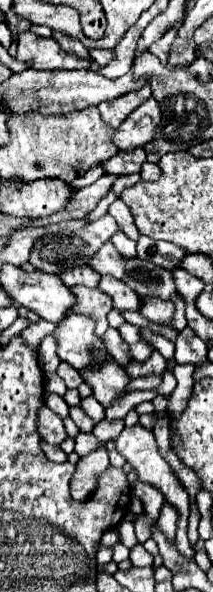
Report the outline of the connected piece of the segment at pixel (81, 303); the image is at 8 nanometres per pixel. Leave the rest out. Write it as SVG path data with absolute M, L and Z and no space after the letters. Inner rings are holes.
M75 286L75 288L71 288L71 292L77 298L73 310L79 312L79 314L85 314L89 318L93 318L95 324L97 324L97 328L95 328L97 336L103 336L105 330L109 328L107 314L113 308L113 300L105 292L91 290L91 288L85 288L85 286Z

